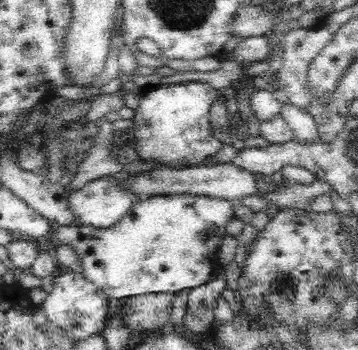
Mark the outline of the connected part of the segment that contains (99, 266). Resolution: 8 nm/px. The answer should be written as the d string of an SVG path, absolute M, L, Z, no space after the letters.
M178 194L154 196L134 204L132 209L108 228L94 228L84 225L60 226L50 221L52 236L44 238L40 243L45 250L53 252L61 244L72 246L80 253L83 275L88 281L100 287L108 298L122 300L139 294L168 292L176 294L184 288L196 288L207 283L210 275L219 267L217 258L221 240L226 236L226 224L233 218L234 202L208 196Z

